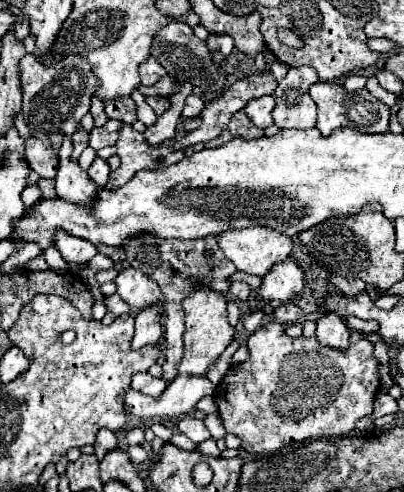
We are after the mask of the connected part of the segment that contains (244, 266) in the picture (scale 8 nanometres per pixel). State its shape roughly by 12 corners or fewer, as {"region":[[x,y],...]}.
{"region":[[253,226],[219,234],[241,272],[265,276],[293,240]]}

